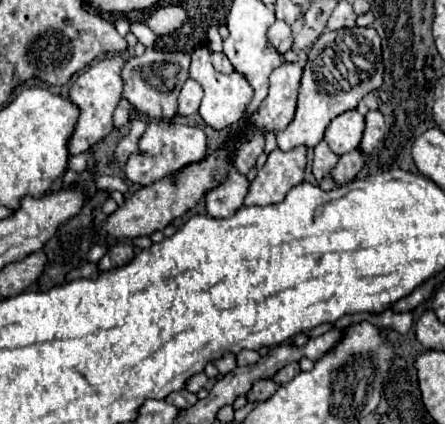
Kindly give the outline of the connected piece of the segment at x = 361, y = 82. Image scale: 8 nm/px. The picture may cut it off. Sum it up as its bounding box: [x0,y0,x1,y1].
[276,27,382,151]

